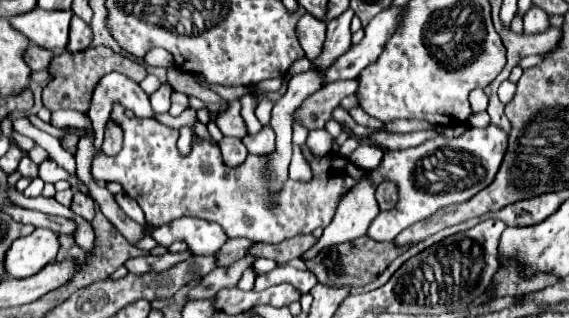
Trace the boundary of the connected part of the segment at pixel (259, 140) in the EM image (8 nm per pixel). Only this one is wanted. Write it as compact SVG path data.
M264 126L258 134L244 136L242 142L250 154L270 154L274 150L274 138L274 130L270 126Z

